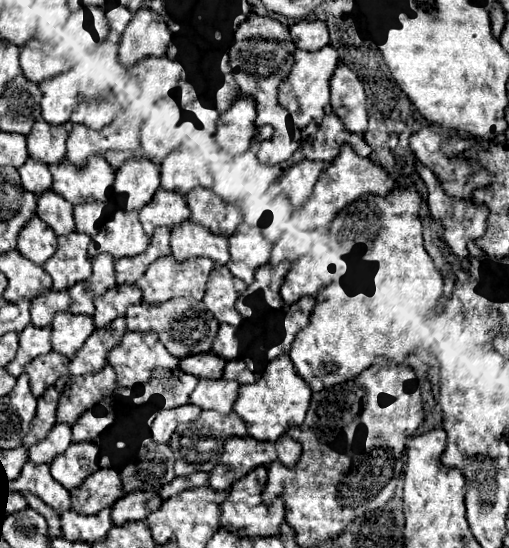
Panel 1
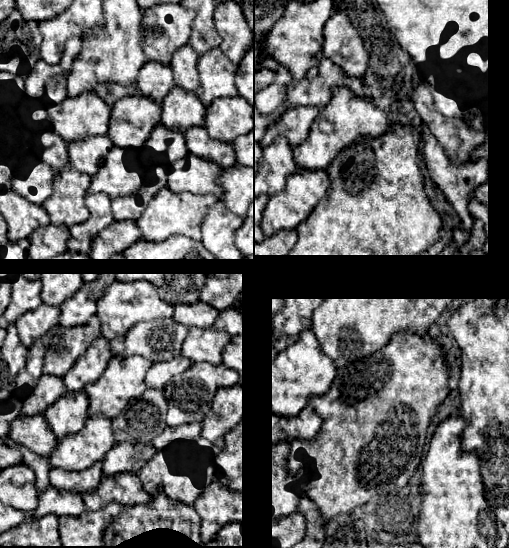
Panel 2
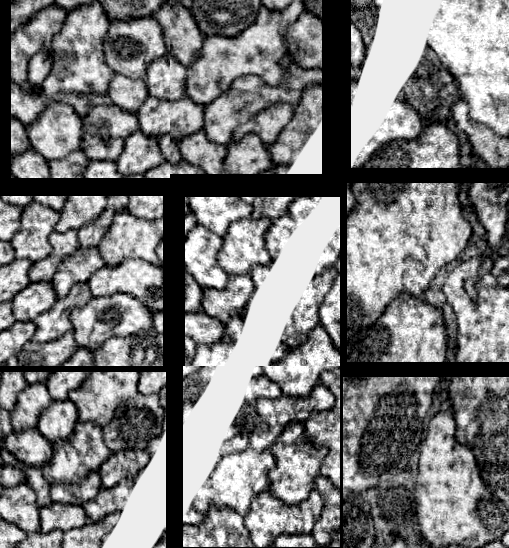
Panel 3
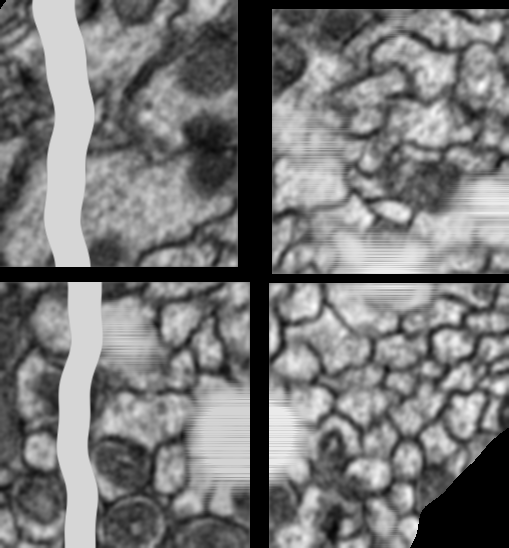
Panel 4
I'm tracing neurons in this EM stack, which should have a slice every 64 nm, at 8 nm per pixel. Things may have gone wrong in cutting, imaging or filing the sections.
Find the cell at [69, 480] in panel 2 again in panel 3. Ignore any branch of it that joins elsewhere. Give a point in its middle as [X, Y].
[64, 495]

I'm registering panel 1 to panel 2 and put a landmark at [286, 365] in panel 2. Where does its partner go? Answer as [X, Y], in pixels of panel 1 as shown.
[267, 385]

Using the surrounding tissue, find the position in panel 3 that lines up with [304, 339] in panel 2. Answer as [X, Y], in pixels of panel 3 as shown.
[313, 339]

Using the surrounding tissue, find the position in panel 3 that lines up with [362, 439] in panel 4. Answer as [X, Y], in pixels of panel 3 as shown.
[80, 153]

